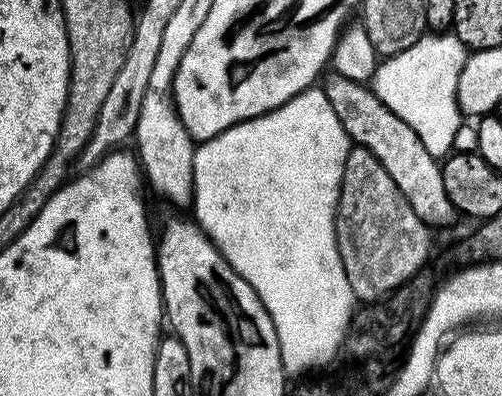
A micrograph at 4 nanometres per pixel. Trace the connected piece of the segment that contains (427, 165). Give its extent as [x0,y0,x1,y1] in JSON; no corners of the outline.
[324,73,456,228]

